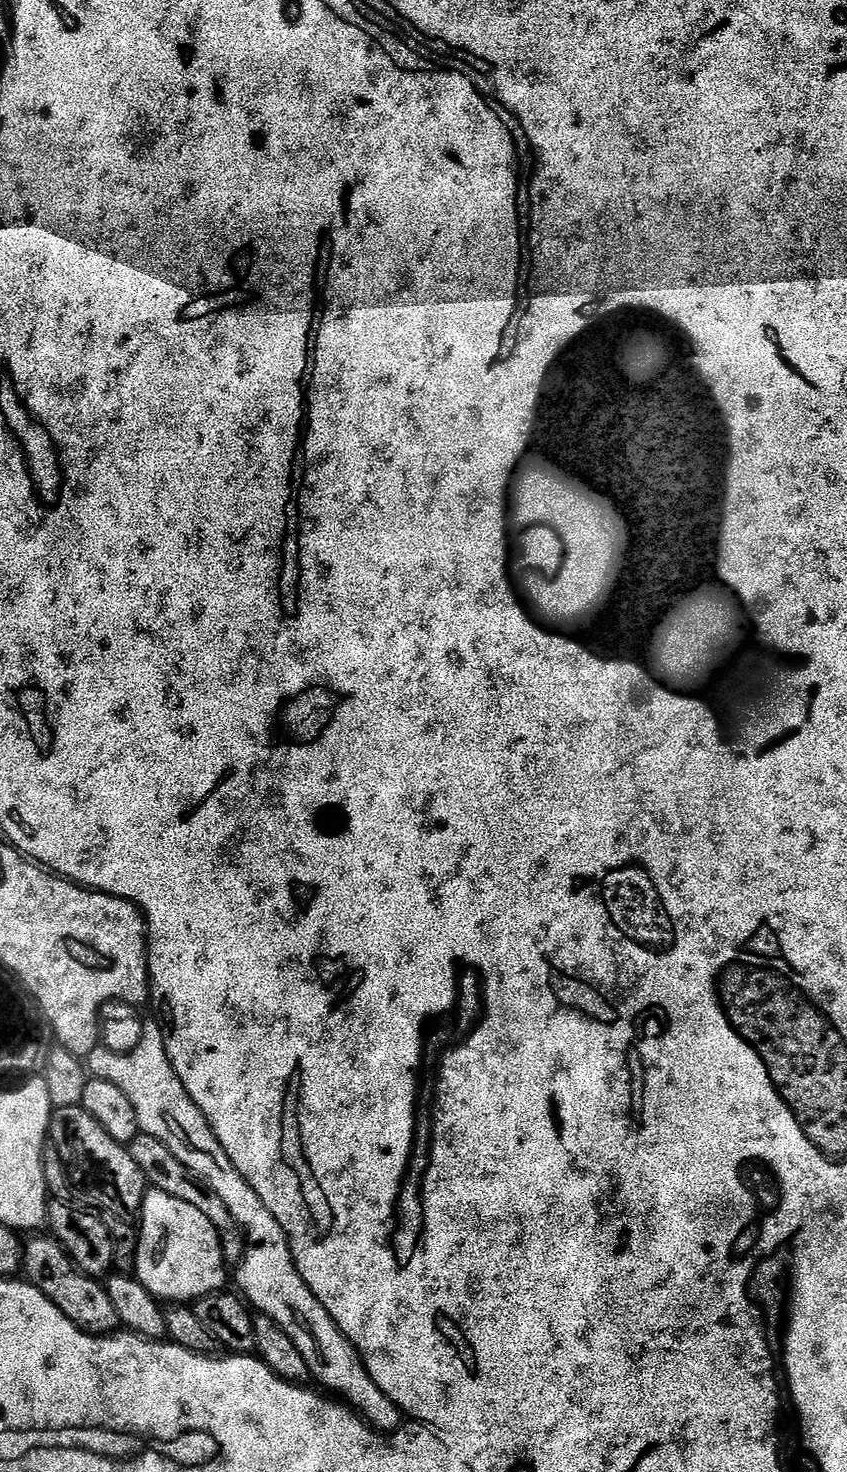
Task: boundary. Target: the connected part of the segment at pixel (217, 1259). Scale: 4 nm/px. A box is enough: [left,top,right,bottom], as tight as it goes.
[134,1187,230,1302]

